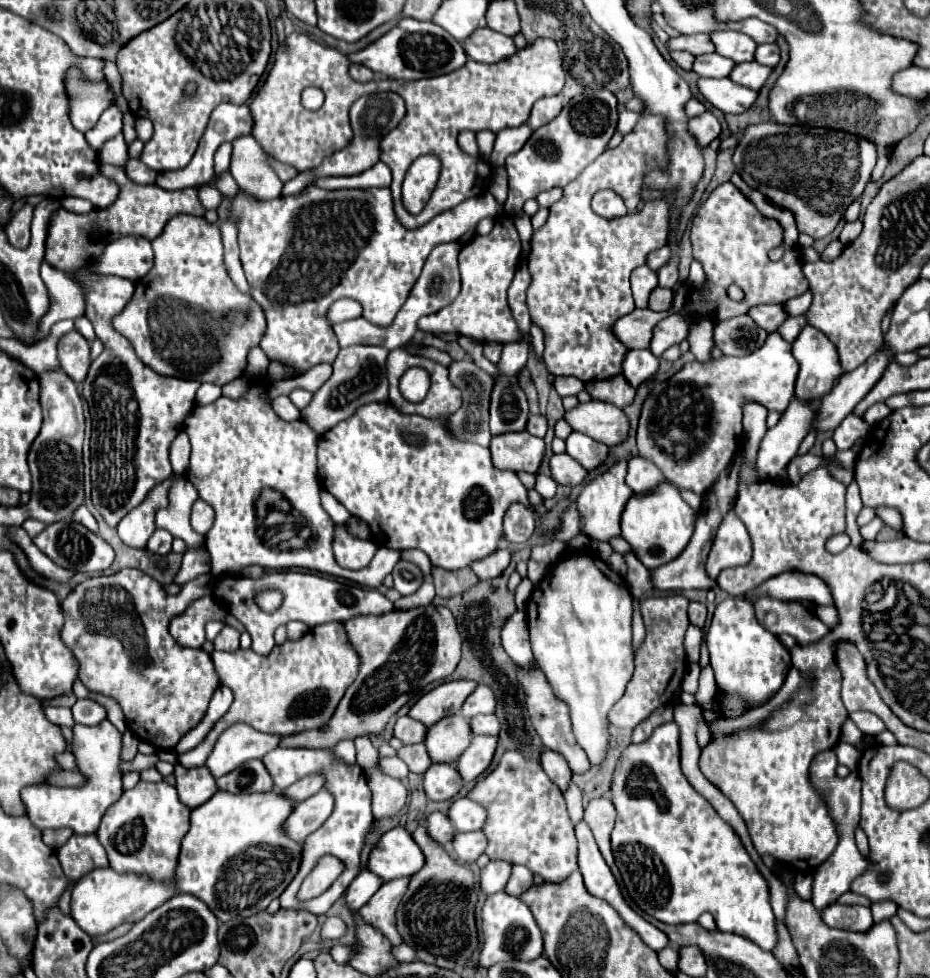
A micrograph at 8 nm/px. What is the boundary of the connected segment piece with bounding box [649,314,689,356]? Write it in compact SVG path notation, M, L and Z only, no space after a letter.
M677 314L667 316L661 322L657 322L657 326L653 330L653 338L651 338L649 350L655 356L661 356L671 344L679 344L681 340L685 340L687 332L689 332L689 328L681 320L681 316L677 316Z

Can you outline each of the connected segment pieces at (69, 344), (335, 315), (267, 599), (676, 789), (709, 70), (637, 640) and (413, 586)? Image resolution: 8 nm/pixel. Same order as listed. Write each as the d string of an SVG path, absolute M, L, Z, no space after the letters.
M71 330L69 334L61 336L57 350L59 350L61 370L65 370L65 374L69 374L69 378L73 378L77 384L83 382L91 364L89 342L77 330Z
M337 300L331 308L329 308L329 314L327 318L331 320L331 324L337 324L337 322L345 322L345 320L351 320L351 318L359 318L361 316L361 304L355 302L355 300Z
M261 590L257 592L257 604L261 606L261 610L273 612L281 606L283 602L283 594L279 590Z
M667 722L655 728L645 742L629 744L613 770L611 802L617 808L617 822L611 832L611 846L623 884L635 904L659 922L687 924L697 922L703 912L711 912L721 932L739 934L763 950L771 950L777 942L777 934L767 882L755 868L733 828L721 822L713 806L687 782L679 760L679 726Z
M701 54L693 62L693 72L705 78L725 78L733 70L735 62L729 58L723 58L719 54Z
M633 600L633 652L641 648L641 642L645 640L645 626L639 614L639 600Z
M400 559L393 568L393 580L395 580L395 590L401 596L409 596L419 590L423 574L414 564Z

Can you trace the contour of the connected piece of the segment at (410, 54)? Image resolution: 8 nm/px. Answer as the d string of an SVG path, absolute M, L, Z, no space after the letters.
M401 18L395 28L365 46L363 50L347 56L355 64L369 66L375 74L387 74L393 80L421 80L431 76L449 74L467 62L463 44L447 34L433 22L421 22L413 18Z

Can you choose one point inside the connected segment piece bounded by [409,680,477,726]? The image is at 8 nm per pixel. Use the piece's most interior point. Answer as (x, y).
(444, 700)

